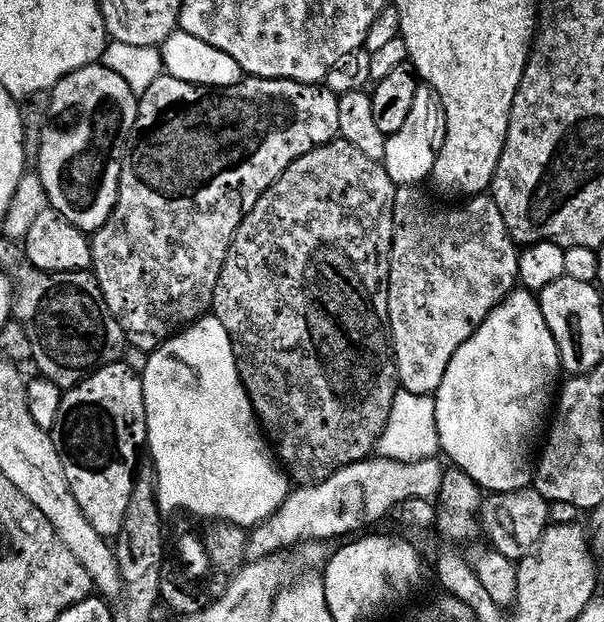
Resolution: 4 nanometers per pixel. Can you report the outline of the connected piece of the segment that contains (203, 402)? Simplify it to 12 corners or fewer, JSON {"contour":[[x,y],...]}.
{"contour":[[225,324],[141,370],[160,511],[254,528],[289,482]]}

